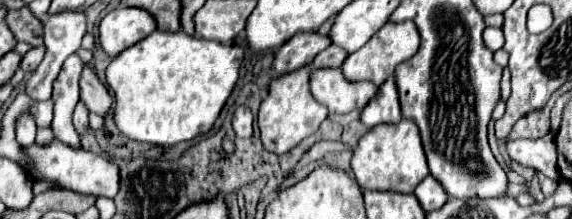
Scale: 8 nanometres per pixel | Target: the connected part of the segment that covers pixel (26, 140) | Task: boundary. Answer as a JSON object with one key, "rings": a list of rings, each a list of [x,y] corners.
{"rings":[[[23,114],[17,122],[17,142],[23,146],[23,148],[29,148],[33,142],[35,142],[35,122],[29,114]]]}

